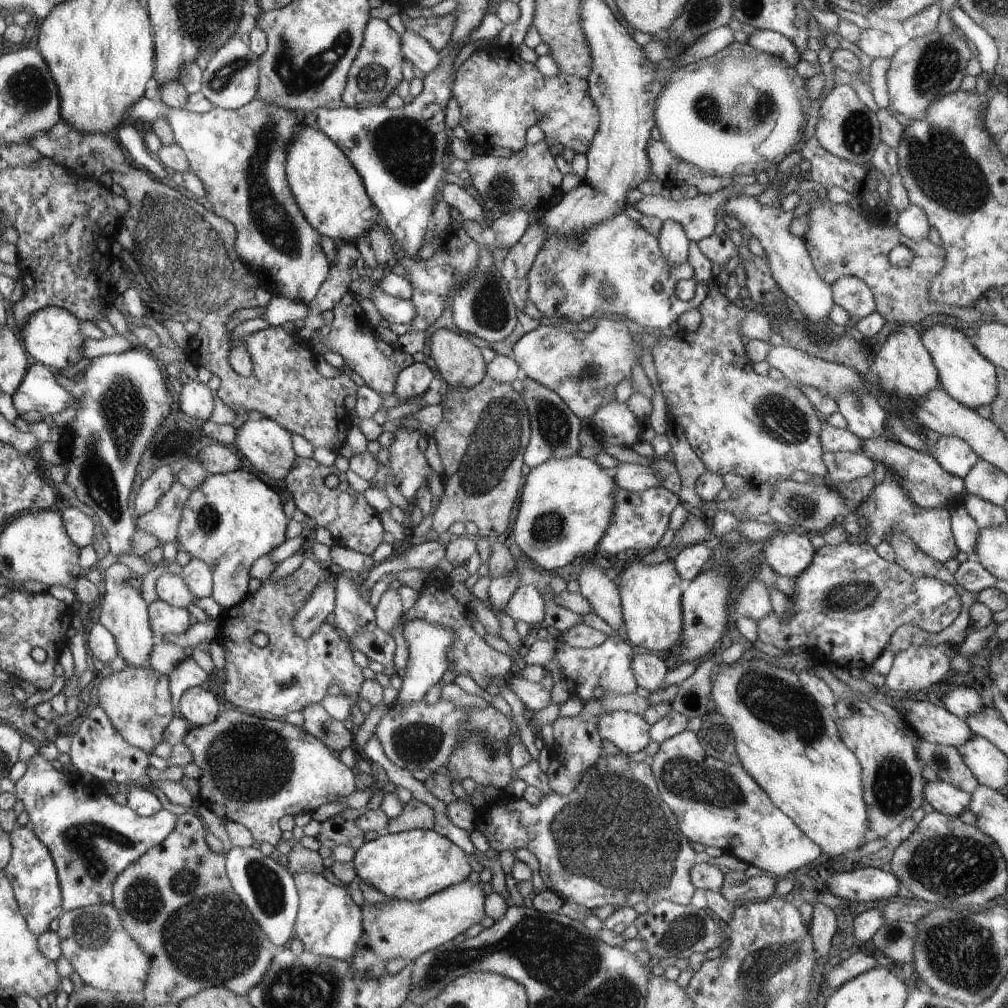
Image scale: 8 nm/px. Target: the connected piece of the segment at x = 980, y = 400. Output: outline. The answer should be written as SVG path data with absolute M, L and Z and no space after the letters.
M934 325L921 334L922 342L932 357L940 386L960 404L976 409L990 405L997 393L995 366L976 348L963 330L950 325Z

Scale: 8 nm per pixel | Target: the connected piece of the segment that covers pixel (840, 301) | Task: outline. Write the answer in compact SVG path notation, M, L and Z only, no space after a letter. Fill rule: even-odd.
M842 277L831 286L831 289L834 302L849 314L845 330L853 332L855 323L876 312L872 291L859 278Z

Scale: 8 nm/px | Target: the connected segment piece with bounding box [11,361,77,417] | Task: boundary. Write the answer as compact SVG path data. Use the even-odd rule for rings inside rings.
M31 362L27 373L22 379L21 385L18 390L11 396L13 398L14 408L17 410L19 416L30 410L36 410L38 414L45 417L51 416L60 410L72 409L77 410L77 403L73 400L71 394L59 383L60 375L50 372L50 368L42 363ZM68 400L73 400L73 406L65 406Z

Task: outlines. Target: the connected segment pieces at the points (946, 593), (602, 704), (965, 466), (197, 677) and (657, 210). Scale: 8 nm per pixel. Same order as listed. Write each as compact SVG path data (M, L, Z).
M845 541L818 548L810 566L793 579L794 593L788 598L791 602L790 615L778 616L772 611L757 620L757 638L760 642L772 644L784 654L807 652L815 656L821 665L840 666L855 674L873 666L900 625L914 625L929 633L939 633L950 626L961 611L961 598L956 592L956 585L932 577L913 575L894 560L882 558L879 550L866 541Z
M636 692L629 695L609 694L584 703L583 710L572 718L558 718L553 726L553 740L548 747L550 750L550 764L545 773L550 782L552 792L560 796L568 796L581 783L582 777L589 768L592 768L597 760L604 754L603 740L597 729L597 718L602 713L614 710L626 711L643 715L651 705L648 697L642 697Z
M940 435L932 447L932 452L944 470L962 478L980 459L965 440L952 435Z
M191 656L179 662L167 677L169 678L171 701L175 707L179 706L180 697L186 690L195 686L207 686L210 681L209 674Z
M760 183L752 184L746 188L739 185L730 185L721 191L716 191L713 195L705 196L698 195L694 199L687 199L681 202L676 202L674 199L665 200L660 196L644 195L643 199L638 204L630 205L635 206L643 215L652 215L658 217L661 221L673 220L679 222L684 228L686 236L690 242L700 242L700 240L712 236L715 232L715 226L717 225L716 211L720 205L723 205L730 197L734 195L752 195L753 197L759 196L764 190L762 190Z

